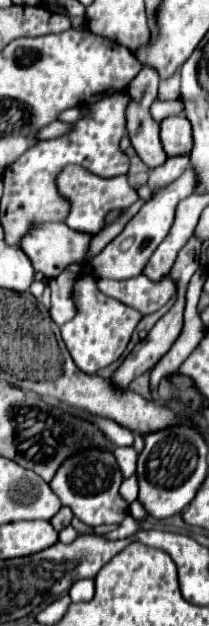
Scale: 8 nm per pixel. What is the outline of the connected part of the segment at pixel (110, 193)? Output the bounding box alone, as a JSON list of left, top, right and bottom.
[56,166,138,236]

